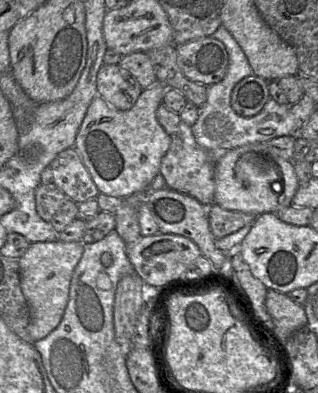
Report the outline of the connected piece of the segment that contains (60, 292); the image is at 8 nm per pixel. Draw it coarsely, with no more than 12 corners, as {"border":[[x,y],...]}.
{"border":[[31,243],[18,259],[33,341],[59,325],[84,245]]}

